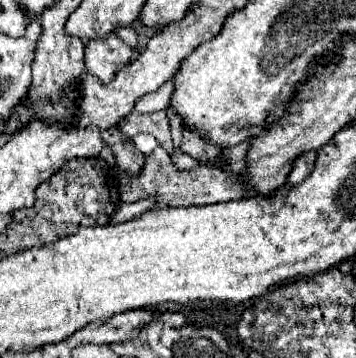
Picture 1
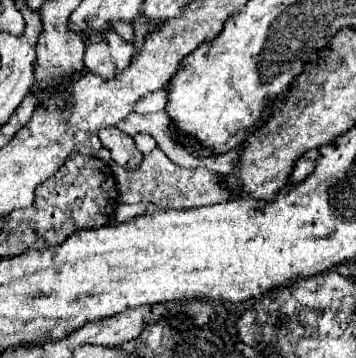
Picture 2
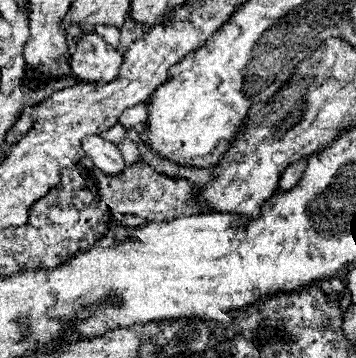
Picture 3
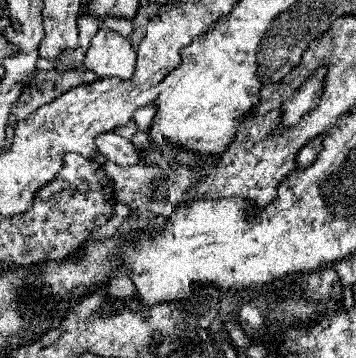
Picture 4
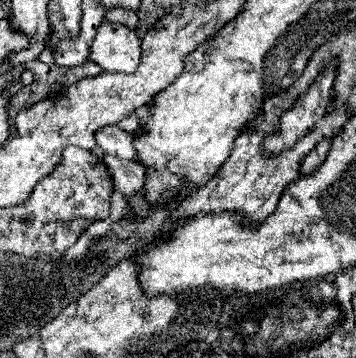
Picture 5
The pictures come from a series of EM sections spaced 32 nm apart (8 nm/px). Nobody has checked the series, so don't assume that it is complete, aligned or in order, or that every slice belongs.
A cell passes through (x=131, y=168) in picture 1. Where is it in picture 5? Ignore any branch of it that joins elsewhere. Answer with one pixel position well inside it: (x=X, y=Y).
(x=115, y=142)

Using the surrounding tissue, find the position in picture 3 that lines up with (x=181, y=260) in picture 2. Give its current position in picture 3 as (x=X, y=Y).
(x=174, y=281)

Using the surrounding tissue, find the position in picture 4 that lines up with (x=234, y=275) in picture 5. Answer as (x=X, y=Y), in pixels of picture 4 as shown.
(x=233, y=266)

